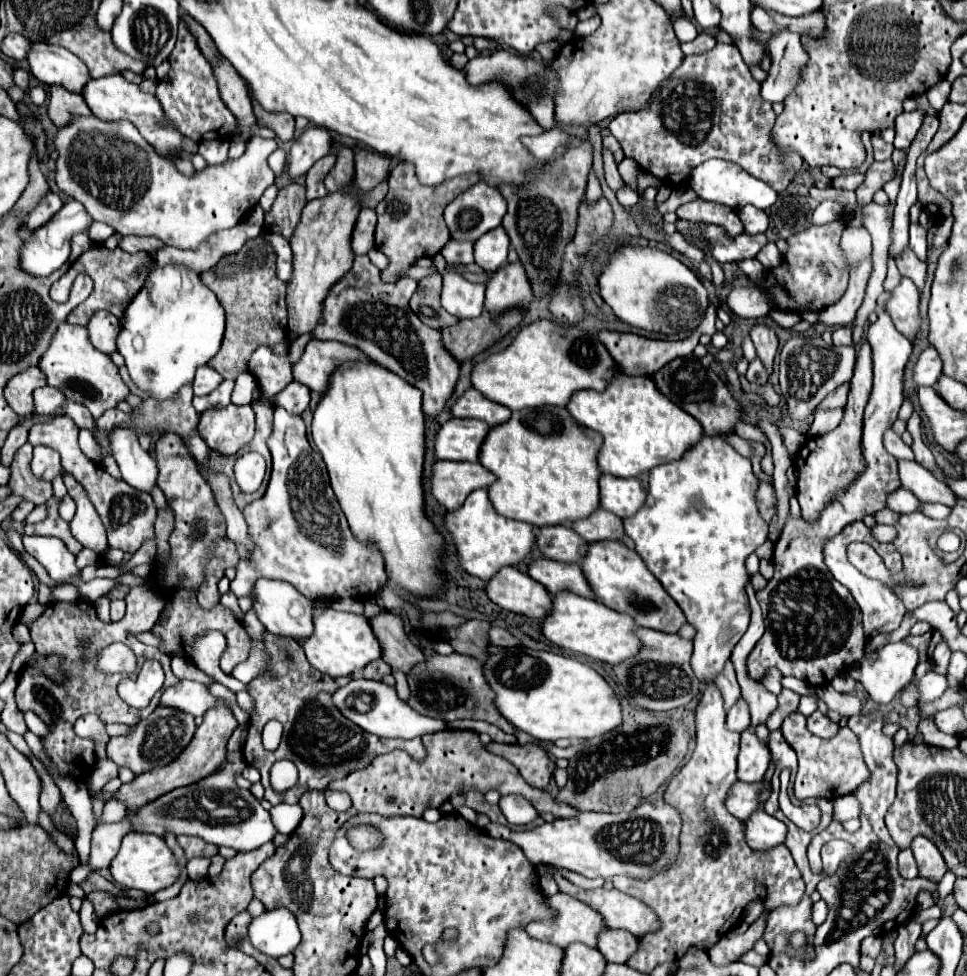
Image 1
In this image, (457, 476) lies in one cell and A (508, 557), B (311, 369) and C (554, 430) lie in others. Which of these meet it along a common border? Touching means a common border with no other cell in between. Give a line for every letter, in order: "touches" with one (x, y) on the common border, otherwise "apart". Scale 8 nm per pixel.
A: touches (467, 497)
B: apart
C: touches (489, 471)

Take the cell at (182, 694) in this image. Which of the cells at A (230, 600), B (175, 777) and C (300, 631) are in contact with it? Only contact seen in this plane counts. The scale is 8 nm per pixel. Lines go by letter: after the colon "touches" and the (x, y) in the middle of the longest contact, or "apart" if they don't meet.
A: apart
B: touches (211, 708)
C: apart

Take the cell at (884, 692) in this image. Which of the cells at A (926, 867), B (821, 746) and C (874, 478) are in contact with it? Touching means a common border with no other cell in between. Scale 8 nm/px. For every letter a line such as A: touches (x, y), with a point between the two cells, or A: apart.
A: apart
B: apart
C: touches (854, 663)

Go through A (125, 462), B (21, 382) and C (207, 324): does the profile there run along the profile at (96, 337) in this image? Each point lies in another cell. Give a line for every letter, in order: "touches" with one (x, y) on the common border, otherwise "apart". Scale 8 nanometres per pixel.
A: apart
B: apart
C: touches (117, 334)

